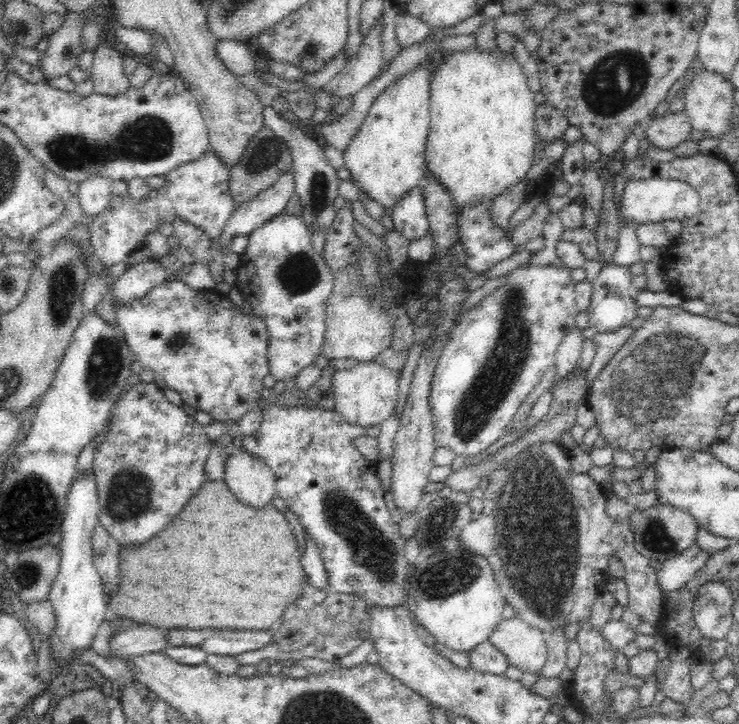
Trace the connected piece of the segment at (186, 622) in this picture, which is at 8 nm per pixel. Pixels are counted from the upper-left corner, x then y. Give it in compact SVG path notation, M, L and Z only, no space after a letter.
M224 479L206 481L196 493L192 500L182 508L182 512L176 516L168 528L158 532L152 540L138 544L138 546L121 547L119 550L119 580L120 584L107 594L109 606L113 608L120 617L131 619L138 625L149 624L160 628L234 628L234 630L259 630L265 631L278 620L283 618L288 609L294 607L294 601L300 598L304 587L307 584L307 576L303 566L300 564L300 548L296 544L295 534L292 527L282 511L279 511L272 503L262 506L262 508L252 508L247 504L240 504L234 493L228 489Z

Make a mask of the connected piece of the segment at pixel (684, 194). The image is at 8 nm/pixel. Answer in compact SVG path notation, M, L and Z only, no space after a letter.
M653 178L648 180L627 180L623 188L619 214L625 224L664 222L665 220L686 220L699 211L699 194L686 182L674 179Z

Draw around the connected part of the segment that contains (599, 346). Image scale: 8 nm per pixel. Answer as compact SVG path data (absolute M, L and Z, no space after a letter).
M622 326L615 332L600 332L594 336L596 353L593 363L586 372L585 381L588 385L600 374L600 370L610 362L614 354L632 337L634 328Z

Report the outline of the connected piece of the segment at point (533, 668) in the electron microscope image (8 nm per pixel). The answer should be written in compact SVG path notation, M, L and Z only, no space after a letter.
M517 615L500 620L488 636L488 640L508 658L510 665L535 675L547 660L546 639L544 632Z

